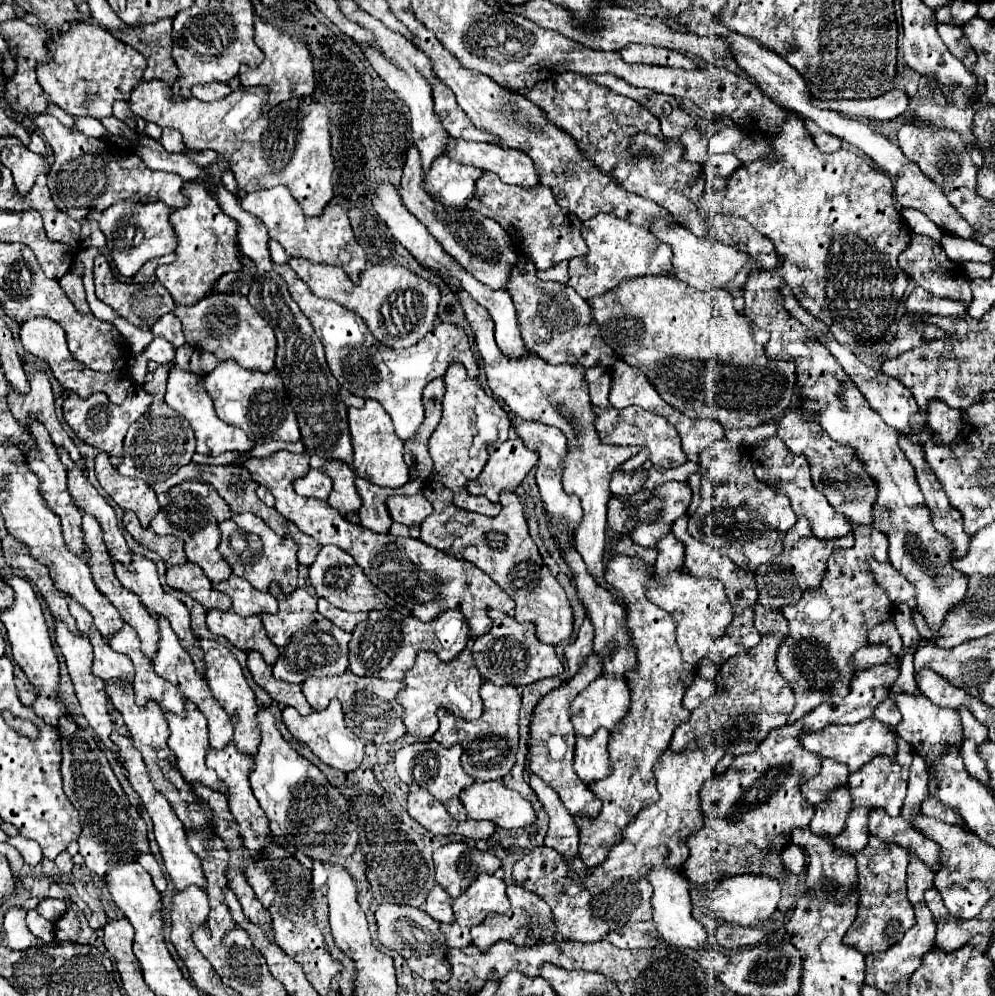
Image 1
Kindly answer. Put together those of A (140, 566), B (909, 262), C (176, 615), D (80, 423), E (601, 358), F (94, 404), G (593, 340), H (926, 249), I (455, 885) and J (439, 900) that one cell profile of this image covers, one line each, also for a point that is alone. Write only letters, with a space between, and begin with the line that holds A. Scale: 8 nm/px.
A C
B H
D F
E G
I
J

